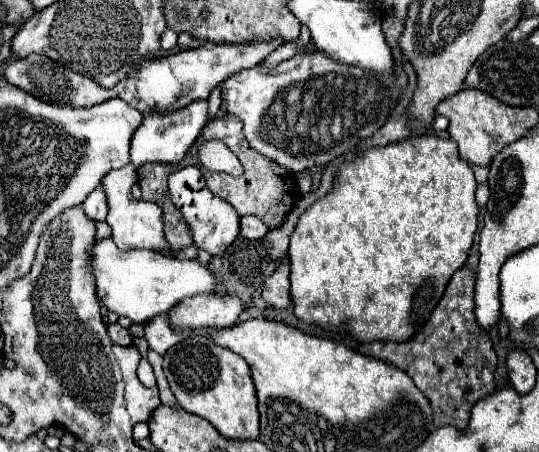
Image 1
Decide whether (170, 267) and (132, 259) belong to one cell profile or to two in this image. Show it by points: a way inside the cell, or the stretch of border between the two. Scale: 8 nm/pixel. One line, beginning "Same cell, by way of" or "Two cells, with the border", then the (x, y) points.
Same cell, by way of (150, 270)

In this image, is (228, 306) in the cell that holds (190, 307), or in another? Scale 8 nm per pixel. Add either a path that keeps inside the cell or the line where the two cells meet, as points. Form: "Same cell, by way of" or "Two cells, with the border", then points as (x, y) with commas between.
Same cell, by way of (211, 310)

